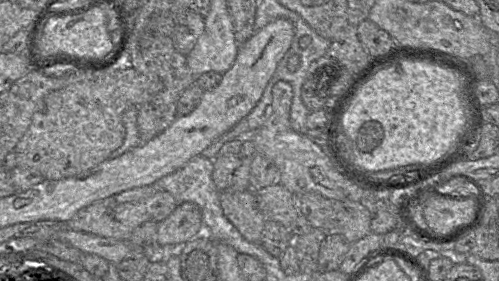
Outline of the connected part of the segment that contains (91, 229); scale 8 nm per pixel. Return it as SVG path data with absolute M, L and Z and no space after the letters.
M154 186L133 188L81 209L66 224L67 228L105 238L128 241L136 228L150 220L147 201L155 194Z

